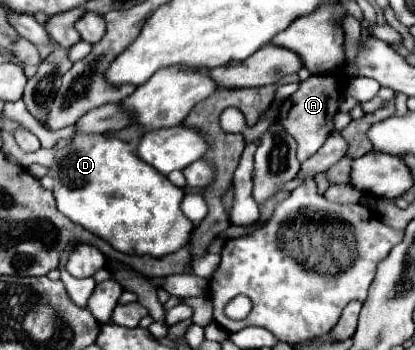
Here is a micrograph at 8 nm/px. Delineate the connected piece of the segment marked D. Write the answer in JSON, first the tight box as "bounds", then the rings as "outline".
{"bounds":[50,133,194,257],"outline":[[[76,133],[68,145],[56,151],[54,163],[50,167],[50,177],[54,179],[54,199],[58,211],[70,217],[74,223],[92,231],[94,235],[108,241],[114,249],[130,255],[152,255],[164,257],[178,251],[190,241],[190,231],[194,229],[180,209],[184,199],[184,189],[176,187],[168,177],[160,175],[154,167],[144,163],[134,149],[114,135],[80,135]]]}

